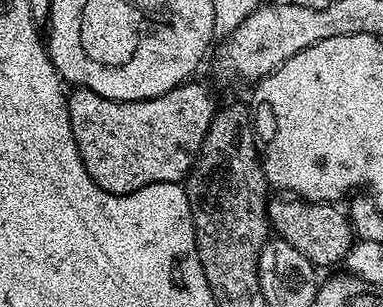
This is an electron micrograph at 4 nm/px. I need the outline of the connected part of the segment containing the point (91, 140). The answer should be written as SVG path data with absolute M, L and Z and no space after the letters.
M187 80L169 90L167 94L143 102L108 100L96 92L81 88L69 91L66 107L72 136L76 140L80 160L88 176L92 176L97 186L109 194L131 194L148 184L182 182L189 175L198 153L202 151L202 145L208 136L208 128L216 113L213 92L194 81Z

